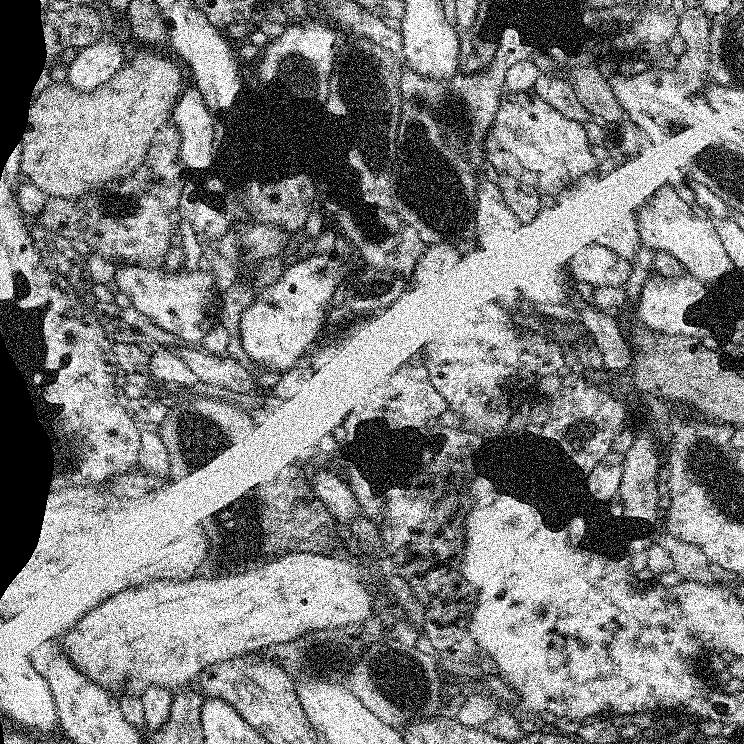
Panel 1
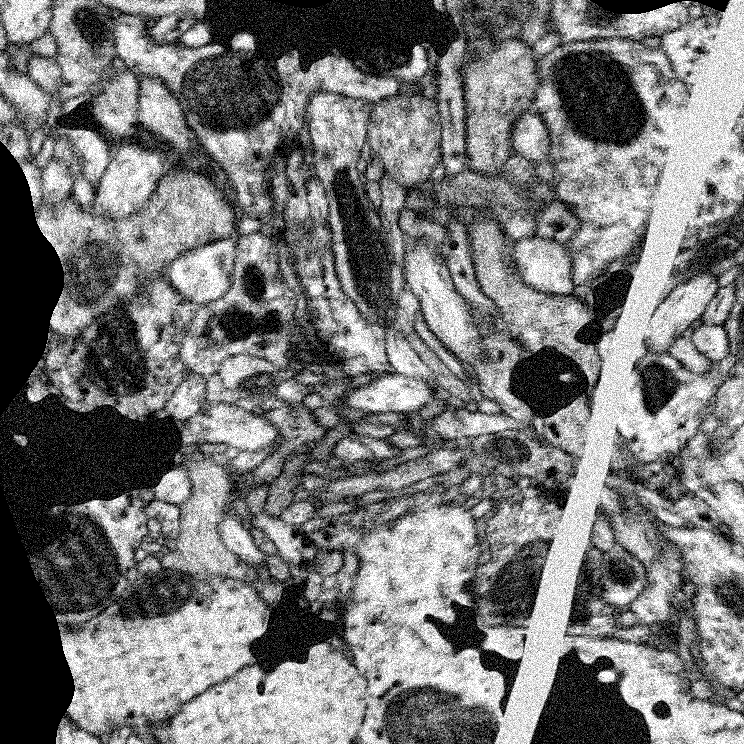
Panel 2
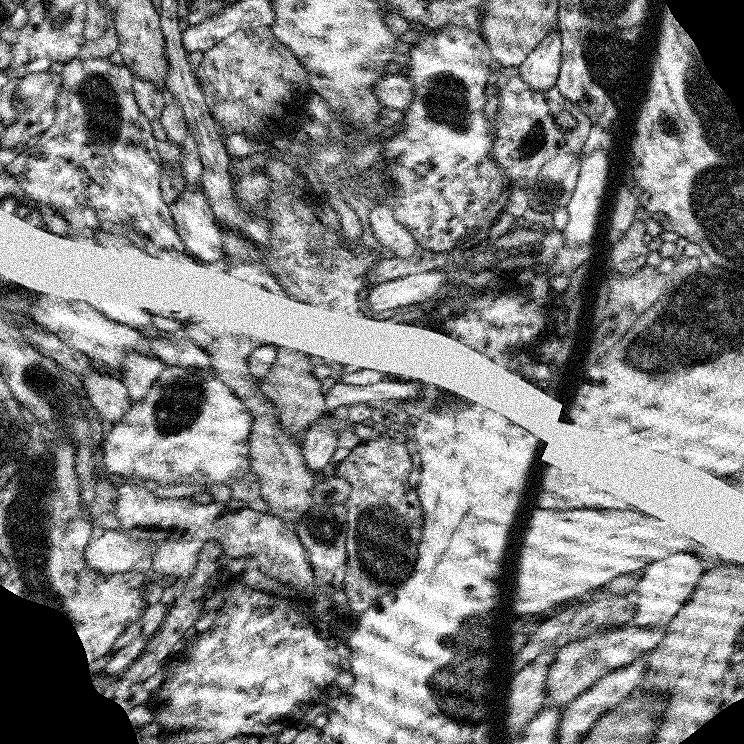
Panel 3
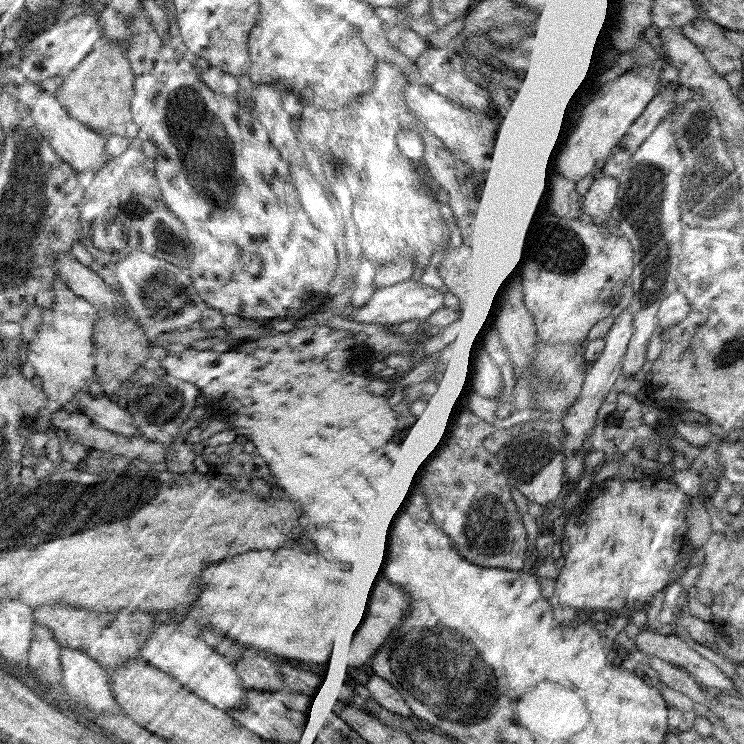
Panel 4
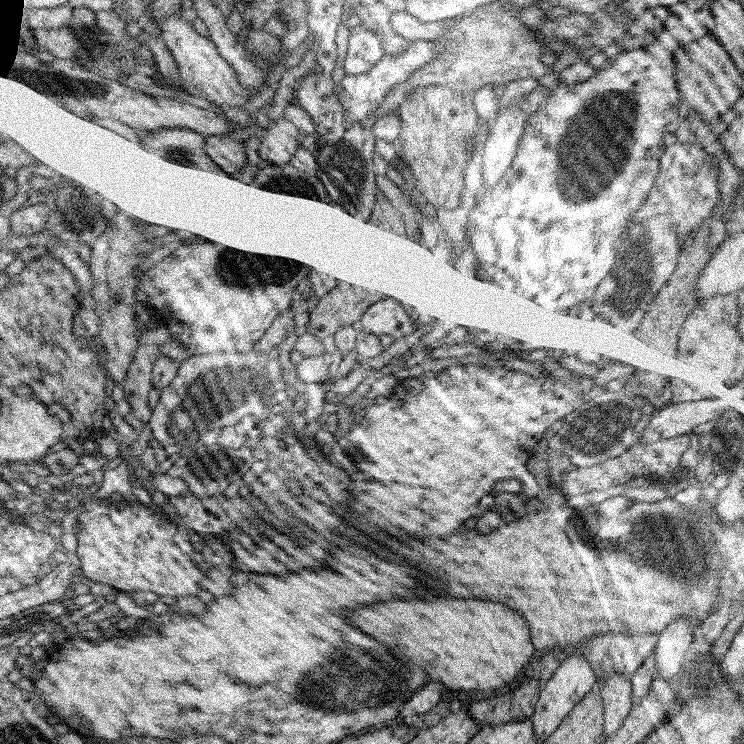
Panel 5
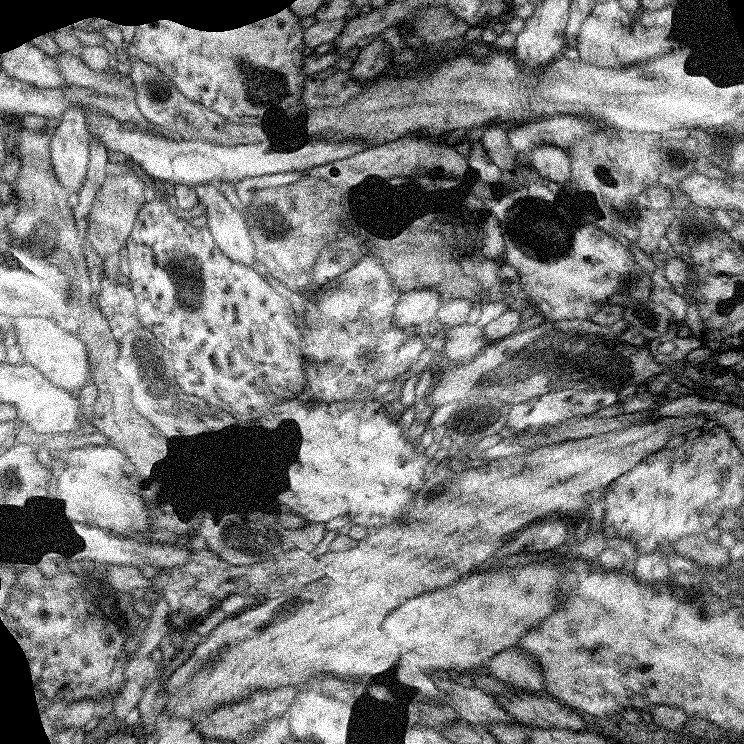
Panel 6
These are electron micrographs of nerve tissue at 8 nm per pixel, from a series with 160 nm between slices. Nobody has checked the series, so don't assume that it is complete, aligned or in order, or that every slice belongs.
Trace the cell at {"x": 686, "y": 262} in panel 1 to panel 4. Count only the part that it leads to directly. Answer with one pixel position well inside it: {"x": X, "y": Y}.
{"x": 607, "y": 118}

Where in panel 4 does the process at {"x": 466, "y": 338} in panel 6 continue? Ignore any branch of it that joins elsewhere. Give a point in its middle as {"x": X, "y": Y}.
{"x": 485, "y": 379}

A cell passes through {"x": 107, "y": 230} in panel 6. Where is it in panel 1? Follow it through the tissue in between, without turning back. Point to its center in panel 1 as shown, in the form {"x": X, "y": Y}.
{"x": 72, "y": 143}

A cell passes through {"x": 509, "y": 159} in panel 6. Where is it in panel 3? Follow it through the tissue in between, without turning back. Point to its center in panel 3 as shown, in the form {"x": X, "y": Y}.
{"x": 142, "y": 371}

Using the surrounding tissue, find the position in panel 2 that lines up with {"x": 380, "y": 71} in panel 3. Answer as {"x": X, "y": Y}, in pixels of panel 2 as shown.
{"x": 319, "y": 163}

